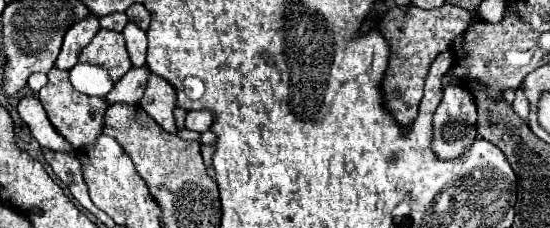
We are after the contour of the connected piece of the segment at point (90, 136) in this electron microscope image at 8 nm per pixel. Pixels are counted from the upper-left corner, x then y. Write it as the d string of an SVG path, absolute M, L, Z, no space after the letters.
M53 67L49 73L49 83L39 91L39 99L43 103L43 109L51 121L51 125L57 129L59 135L63 135L73 149L81 149L85 145L93 145L93 141L103 133L103 117L109 107L109 103L103 97L89 97L85 93L79 93L71 81L69 73Z

